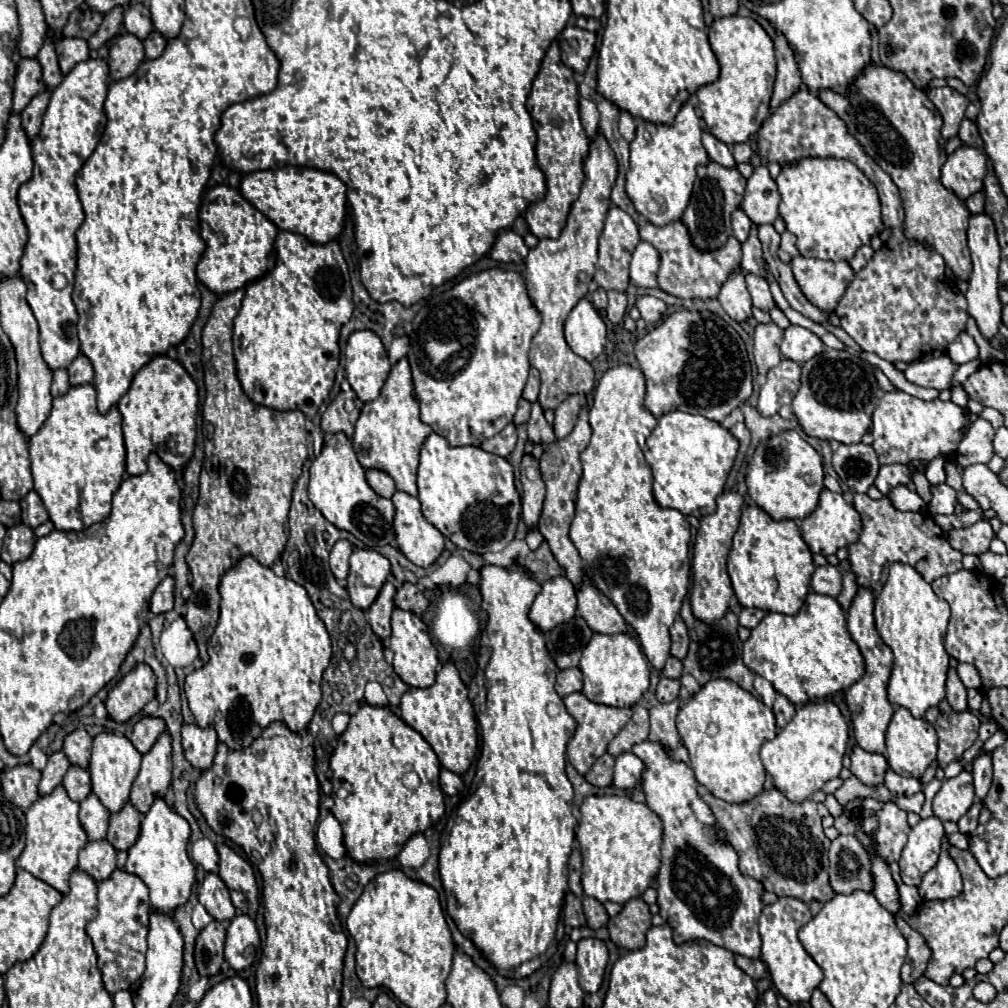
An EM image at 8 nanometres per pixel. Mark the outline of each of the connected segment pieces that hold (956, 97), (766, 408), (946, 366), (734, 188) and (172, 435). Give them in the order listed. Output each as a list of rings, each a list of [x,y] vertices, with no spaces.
[[[946,86],[946,88],[930,88],[928,98],[932,100],[932,104],[942,114],[942,120],[944,120],[942,138],[944,140],[954,138],[958,134],[958,128],[960,128],[960,122],[964,118],[964,112],[966,112],[966,108],[970,104],[968,98],[958,94],[950,86]]]
[[[782,358],[780,364],[768,372],[766,382],[760,388],[758,412],[762,416],[778,414],[780,406],[792,402],[798,388],[800,388],[800,366],[792,360]]]
[[[942,354],[938,358],[930,358],[926,362],[912,362],[904,376],[924,388],[936,388],[936,390],[948,390],[954,382],[954,372],[958,370],[958,364],[948,360],[948,354]]]
[[[716,162],[698,168],[698,178],[692,190],[692,198],[682,216],[682,222],[688,228],[688,234],[692,238],[692,244],[698,250],[716,250],[728,242],[728,238],[732,236],[730,216],[736,208],[740,208],[740,200],[744,200],[744,184],[746,180],[740,176],[736,168],[732,170],[722,168]]]
[[[156,356],[132,380],[130,390],[118,402],[126,444],[126,472],[140,476],[146,472],[146,460],[152,452],[160,454],[164,464],[182,472],[194,456],[198,388],[184,366],[168,356]]]

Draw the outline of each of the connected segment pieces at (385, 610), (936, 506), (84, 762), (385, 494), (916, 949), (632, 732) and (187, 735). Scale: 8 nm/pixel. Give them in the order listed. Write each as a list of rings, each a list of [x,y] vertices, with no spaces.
[[[386,582],[380,596],[376,598],[376,602],[366,610],[366,620],[372,628],[372,632],[386,642],[390,638],[390,616],[394,610],[394,594],[396,588],[392,586],[392,582]]]
[[[938,484],[932,486],[932,502],[930,502],[930,512],[934,510],[936,514],[954,514],[956,508],[956,490],[948,484]]]
[[[84,728],[74,730],[72,734],[68,734],[66,740],[64,740],[64,748],[62,748],[62,752],[70,760],[70,764],[78,766],[78,768],[88,766],[90,750],[92,750],[92,738],[88,736],[88,732]]]
[[[366,470],[366,480],[370,484],[370,488],[382,496],[382,498],[392,498],[394,492],[396,492],[396,486],[394,486],[394,480],[386,474],[386,472],[380,472],[380,470]]]
[[[898,916],[898,928],[908,942],[908,954],[906,954],[906,962],[902,966],[902,980],[912,984],[916,978],[920,978],[926,972],[928,960],[932,958],[932,950],[928,948],[926,940],[906,924],[906,920],[902,916]]]
[[[640,704],[632,706],[632,718],[630,722],[616,734],[616,738],[608,744],[608,754],[612,758],[620,756],[622,752],[628,752],[634,744],[640,744],[648,738],[650,724],[648,724],[648,710]]]
[[[184,724],[182,726],[182,746],[186,760],[196,770],[206,770],[212,766],[216,754],[216,730],[212,726],[200,728],[198,724]]]

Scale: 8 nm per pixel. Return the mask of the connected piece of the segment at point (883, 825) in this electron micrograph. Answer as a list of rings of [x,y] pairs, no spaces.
[[[886,802],[880,812],[862,810],[862,816],[868,816],[868,814],[876,814],[880,826],[878,826],[878,830],[872,838],[858,830],[860,842],[864,844],[866,850],[870,850],[870,844],[874,842],[876,850],[880,852],[882,858],[886,858],[888,862],[896,862],[900,858],[900,852],[904,850],[906,836],[908,836],[908,830],[910,830],[908,820],[906,820],[906,812],[900,810],[892,802]]]

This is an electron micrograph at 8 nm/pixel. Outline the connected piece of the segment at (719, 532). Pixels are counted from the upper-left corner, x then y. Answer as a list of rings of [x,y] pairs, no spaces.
[[[724,492],[718,496],[718,508],[714,514],[708,514],[700,520],[700,530],[696,534],[692,556],[692,592],[690,604],[696,620],[704,620],[704,624],[712,624],[712,620],[720,620],[724,612],[728,612],[728,604],[734,596],[728,572],[726,572],[726,556],[732,544],[732,536],[738,528],[742,510],[742,496],[738,492]]]

